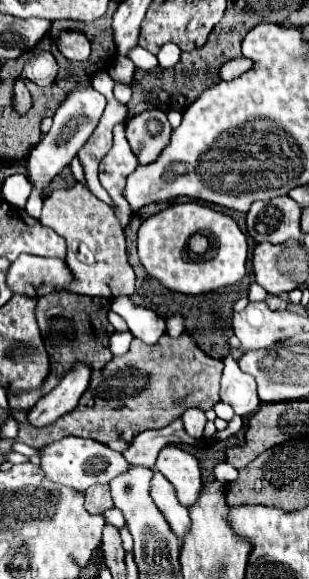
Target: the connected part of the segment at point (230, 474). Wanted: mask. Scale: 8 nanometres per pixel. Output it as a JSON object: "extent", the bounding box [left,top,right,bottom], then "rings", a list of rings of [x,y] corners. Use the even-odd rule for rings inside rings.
{"extent":[215,462,239,484],"rings":[[[227,462],[215,466],[215,478],[217,478],[219,482],[223,482],[223,484],[231,484],[237,476],[239,476],[237,468],[233,468],[233,466],[227,464]]]}

